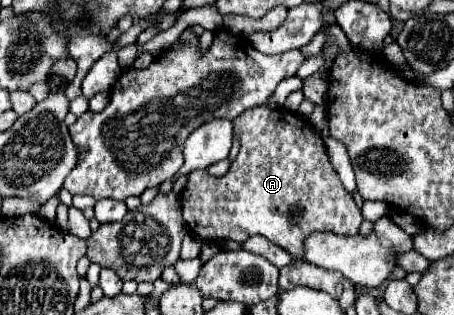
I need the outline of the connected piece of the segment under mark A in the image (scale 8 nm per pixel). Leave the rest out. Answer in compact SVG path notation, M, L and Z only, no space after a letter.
M259 106L245 110L233 120L233 136L239 140L239 156L229 166L229 172L225 176L209 176L205 170L195 170L189 174L189 184L181 192L183 218L193 236L211 242L235 240L243 244L247 238L259 234L289 252L293 260L305 260L303 242L313 232L335 232L339 236L357 234L353 230L359 230L363 222L361 210L333 170L323 136L315 132L307 120L285 108Z

